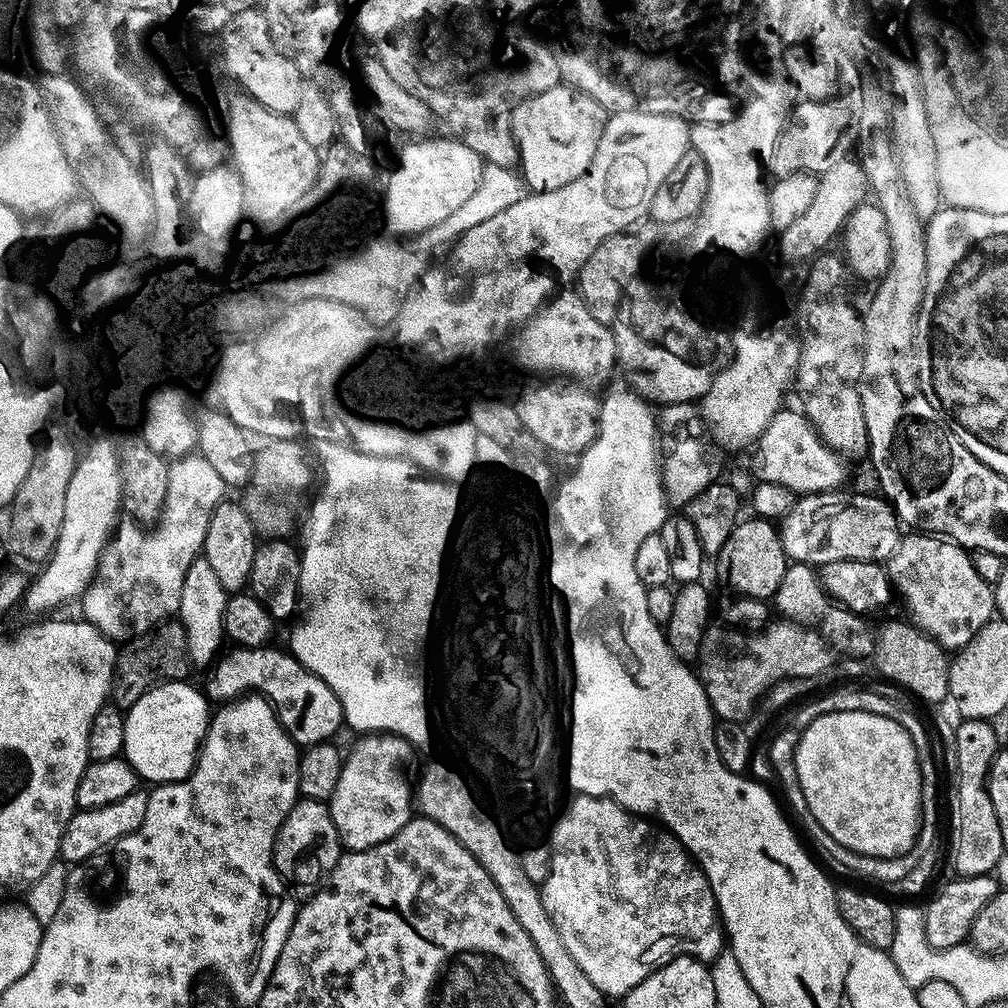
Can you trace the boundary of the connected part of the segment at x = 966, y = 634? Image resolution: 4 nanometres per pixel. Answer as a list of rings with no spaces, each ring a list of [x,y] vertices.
[[[908,534],[899,541],[899,547],[887,561],[886,571],[892,587],[904,599],[911,623],[932,636],[949,650],[968,645],[997,615],[996,593],[993,585],[982,582],[974,570],[971,555],[959,544],[931,534]]]

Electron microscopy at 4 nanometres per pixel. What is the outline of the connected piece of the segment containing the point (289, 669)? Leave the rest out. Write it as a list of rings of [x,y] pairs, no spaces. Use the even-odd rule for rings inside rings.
[[[269,646],[266,648],[236,648],[232,650],[232,653],[230,652],[221,655],[218,663],[210,672],[212,677],[208,680],[206,695],[213,705],[223,706],[240,699],[245,694],[264,696],[275,708],[276,717],[280,719],[280,725],[284,727],[286,734],[290,734],[292,741],[304,750],[335,741],[337,739],[335,736],[340,731],[345,731],[344,711],[338,694],[334,694],[334,690],[330,690],[330,686],[326,686],[326,682],[318,678],[318,674],[302,666],[302,662],[298,662],[291,651],[279,652],[276,646]]]

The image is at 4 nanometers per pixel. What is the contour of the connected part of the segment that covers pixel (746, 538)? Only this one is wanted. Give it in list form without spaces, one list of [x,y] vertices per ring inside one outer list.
[[[751,519],[736,525],[734,533],[715,559],[716,574],[726,587],[736,592],[735,595],[768,602],[775,599],[790,561],[783,550],[779,529],[771,521]]]

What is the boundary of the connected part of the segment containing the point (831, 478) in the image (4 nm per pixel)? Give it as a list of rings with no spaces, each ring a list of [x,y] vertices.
[[[780,411],[756,441],[751,453],[751,475],[759,483],[785,487],[797,497],[841,491],[845,487],[844,479],[848,476],[844,469],[845,461],[832,448],[825,446],[824,439],[813,430],[803,411],[788,411]]]

